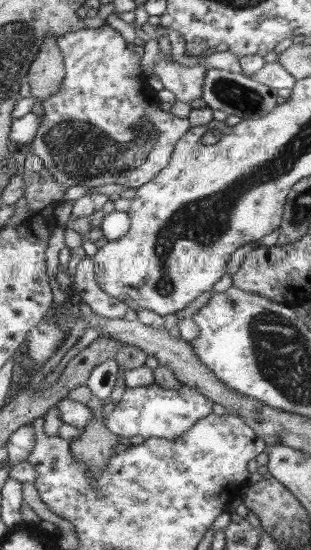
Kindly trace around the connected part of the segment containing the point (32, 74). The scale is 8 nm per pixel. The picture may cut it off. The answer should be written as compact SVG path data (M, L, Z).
M47 34L38 48L36 59L30 64L26 81L30 84L31 95L37 99L49 98L58 92L64 80L63 55L57 39Z

